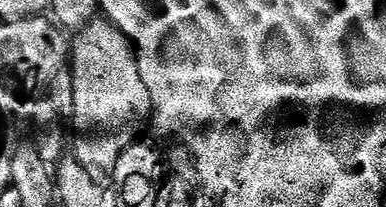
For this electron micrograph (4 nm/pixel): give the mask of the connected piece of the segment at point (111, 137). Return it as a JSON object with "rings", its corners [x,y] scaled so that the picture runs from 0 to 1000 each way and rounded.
{"rings":[[[254,77],[233,116],[194,150],[181,203],[181,333],[192,386],[192,541],[181,589],[210,628],[197,667],[192,758],[236,831],[298,826],[306,754],[355,681],[360,647],[352,643],[370,618],[373,589],[378,609],[394,541],[389,444],[378,444],[378,406],[368,406],[368,367],[358,348],[352,227],[293,106]]]}

